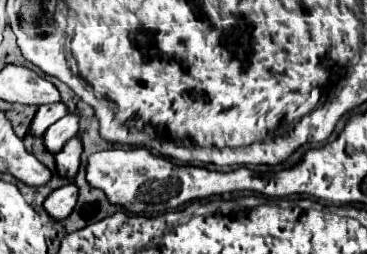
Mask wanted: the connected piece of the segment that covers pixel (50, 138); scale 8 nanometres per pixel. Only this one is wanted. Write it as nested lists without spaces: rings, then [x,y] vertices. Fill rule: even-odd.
[[[66,114],[64,118],[60,118],[58,122],[54,122],[46,132],[44,132],[44,148],[50,154],[58,154],[62,150],[62,146],[76,136],[78,132],[78,116],[74,114]]]

